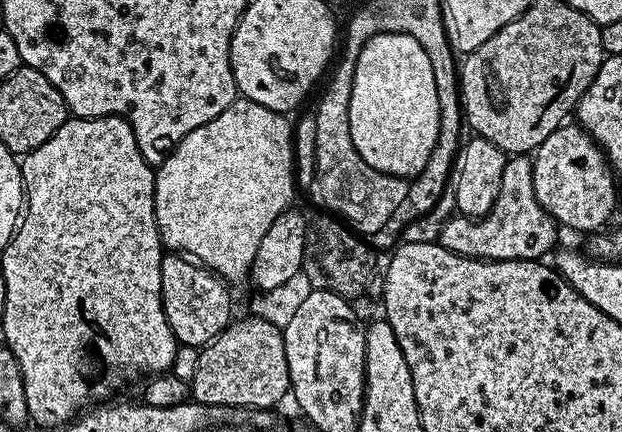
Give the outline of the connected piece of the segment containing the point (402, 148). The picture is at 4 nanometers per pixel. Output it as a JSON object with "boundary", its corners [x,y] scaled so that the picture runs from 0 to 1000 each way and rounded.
{"boundary":[[[606,79],[587,97],[574,134],[571,169],[564,174],[558,271],[568,338],[600,394],[666,412],[686,389],[690,356],[696,356],[706,308],[706,238],[703,190],[696,190],[696,144],[690,144],[690,125],[683,125],[683,106],[677,106],[670,88],[658,88],[658,79]]]}

